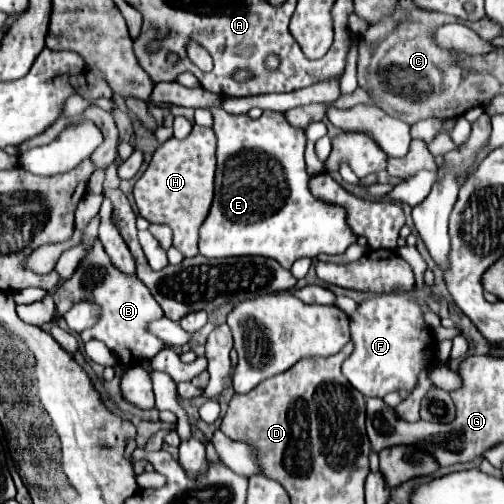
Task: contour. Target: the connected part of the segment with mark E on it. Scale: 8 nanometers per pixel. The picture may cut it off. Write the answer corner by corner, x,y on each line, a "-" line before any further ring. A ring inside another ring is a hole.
210,108
214,119
213,131
218,140
218,148
216,148
216,158
218,158
218,168
216,168
216,180
214,180
214,202
210,206
210,216
206,216
202,228
200,228
200,242
198,242
198,250
202,256
208,258
226,258
226,256
266,256
266,258
274,258
278,260
278,264
286,270
290,270
290,266
294,264
294,260
298,258
316,258
318,254
342,254
350,244
356,242
354,232
348,228
346,224
346,210
340,206
332,206
332,204
324,204
320,200
316,200
308,188
308,174
306,174
306,164
304,164
304,148
306,148
306,134
304,128
296,128
292,124
288,124
284,112
270,112
264,110
264,114
258,120
252,120
246,114
234,116
224,112
222,108

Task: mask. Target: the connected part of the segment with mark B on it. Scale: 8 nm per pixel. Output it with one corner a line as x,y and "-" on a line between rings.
98,240
92,244
88,258
84,258
84,262
78,266
78,270
70,280
66,280
54,294
48,294
40,302
18,304
16,312
24,322
42,326
42,322
50,322
52,318
64,316
68,308
80,300
90,300
102,306
102,318
96,322
96,326
80,333
83,342
86,343
92,338
102,340
112,352
116,352
118,360
126,366
136,366
142,358
154,358
164,348
164,342
146,330
150,320
164,316
162,308
158,308
158,302
154,300
150,290
136,276
134,278
124,276
112,266
110,258
106,256

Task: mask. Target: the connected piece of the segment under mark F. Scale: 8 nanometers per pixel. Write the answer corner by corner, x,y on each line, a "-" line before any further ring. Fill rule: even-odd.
396,290
362,302
350,316
350,332
354,352
344,360
342,374
364,396
384,398
388,392
410,392
416,386
420,370
430,364
430,330
420,306
408,292

